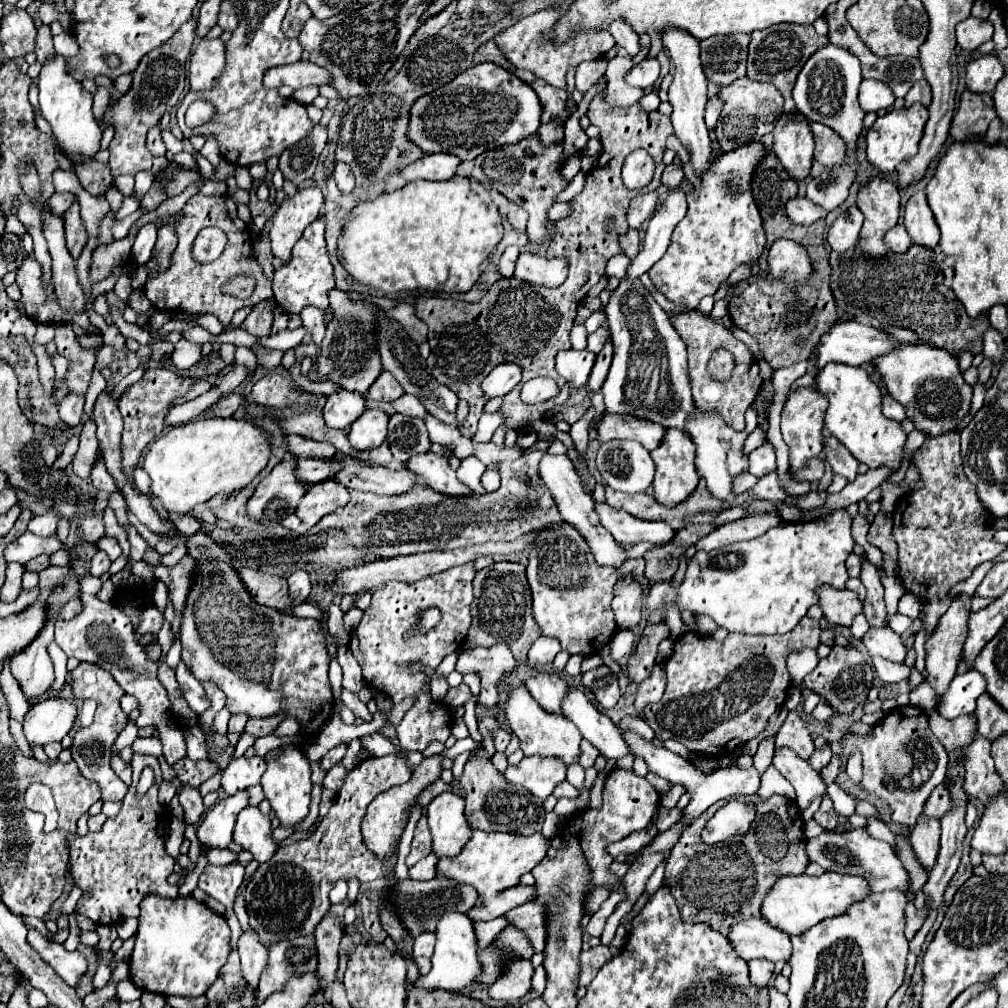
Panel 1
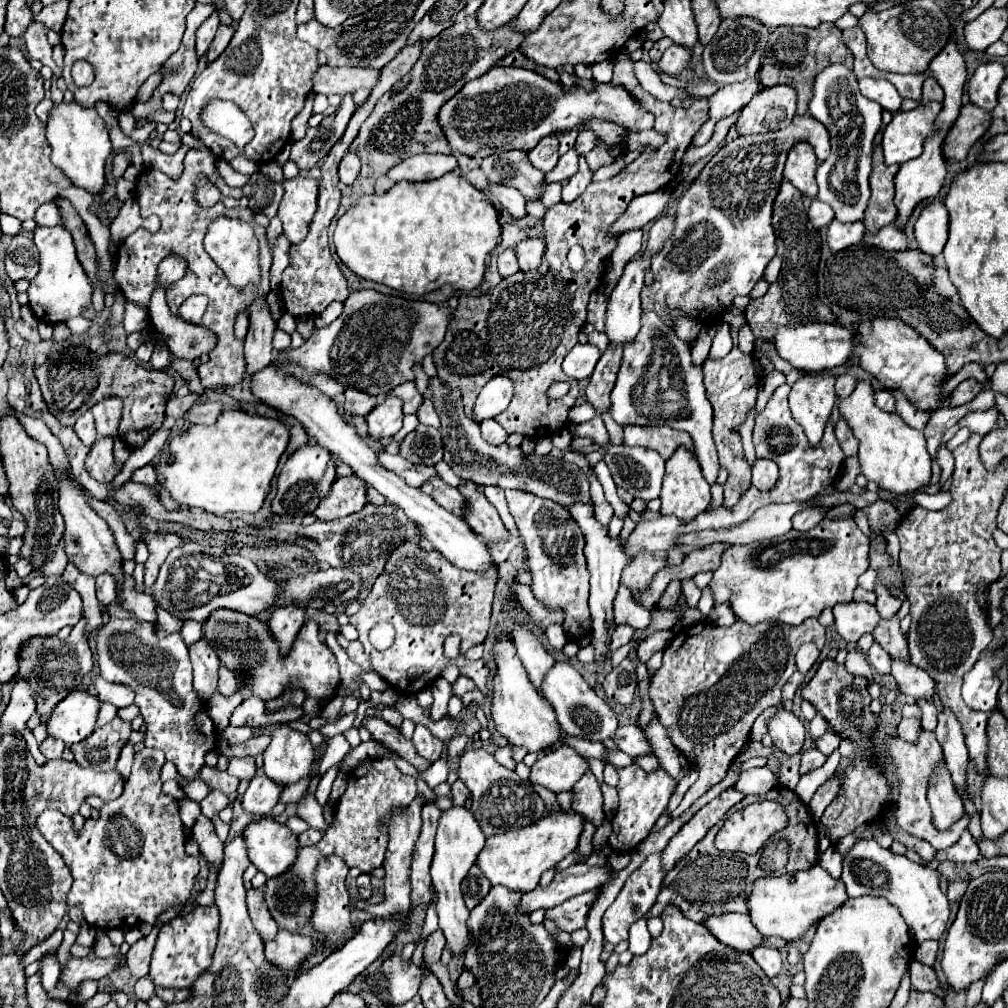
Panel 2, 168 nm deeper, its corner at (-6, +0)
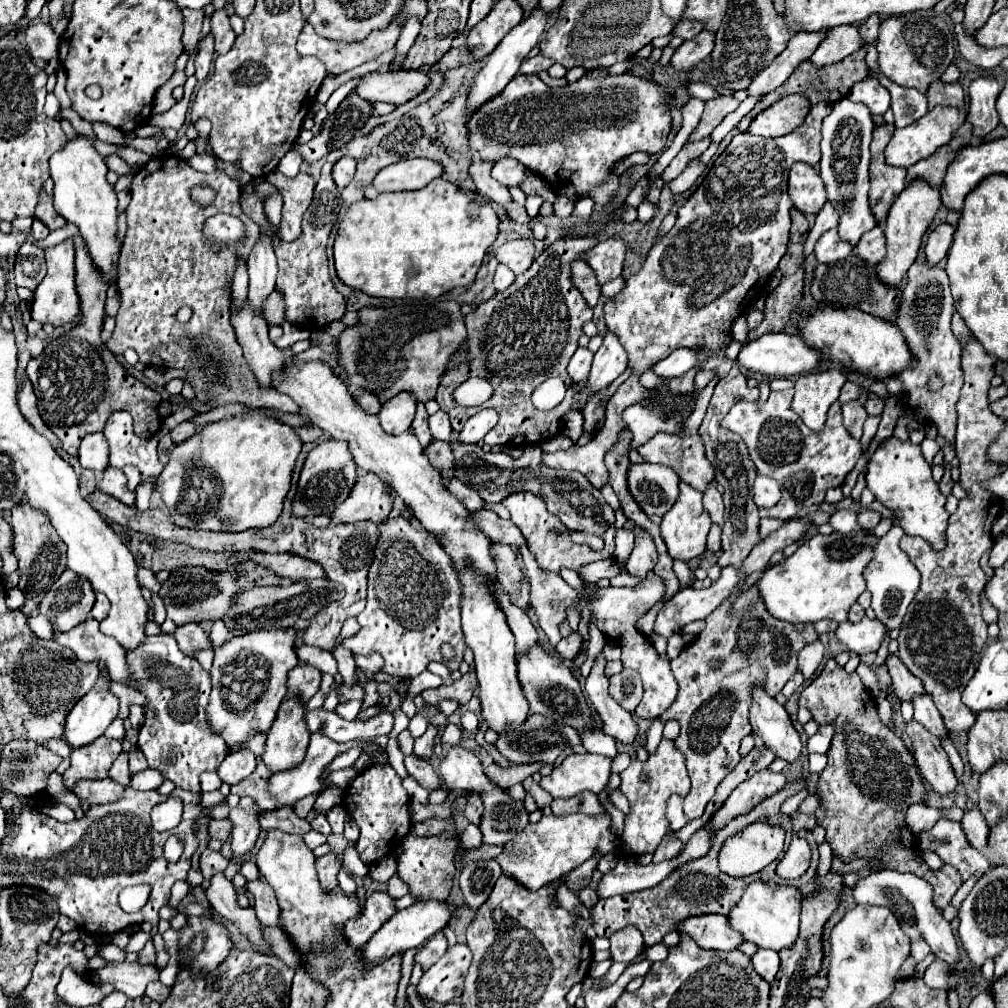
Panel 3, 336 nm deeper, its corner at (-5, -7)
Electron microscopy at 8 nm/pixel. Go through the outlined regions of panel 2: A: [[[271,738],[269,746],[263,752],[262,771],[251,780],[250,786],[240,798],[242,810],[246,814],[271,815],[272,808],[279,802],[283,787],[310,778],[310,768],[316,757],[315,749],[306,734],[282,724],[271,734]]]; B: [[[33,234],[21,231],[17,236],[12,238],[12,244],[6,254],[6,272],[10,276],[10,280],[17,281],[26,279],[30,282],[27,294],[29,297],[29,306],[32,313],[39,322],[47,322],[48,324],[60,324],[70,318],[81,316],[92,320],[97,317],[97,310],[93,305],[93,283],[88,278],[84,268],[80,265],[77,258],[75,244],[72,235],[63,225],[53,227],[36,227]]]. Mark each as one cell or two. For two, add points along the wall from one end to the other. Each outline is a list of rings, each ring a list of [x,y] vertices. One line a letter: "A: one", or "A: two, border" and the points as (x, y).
A: two, border (261, 772), (272, 780), (283, 786)
B: two, border (32, 234), (32, 240), (38, 253), (38, 268), (35, 275), (29, 280)

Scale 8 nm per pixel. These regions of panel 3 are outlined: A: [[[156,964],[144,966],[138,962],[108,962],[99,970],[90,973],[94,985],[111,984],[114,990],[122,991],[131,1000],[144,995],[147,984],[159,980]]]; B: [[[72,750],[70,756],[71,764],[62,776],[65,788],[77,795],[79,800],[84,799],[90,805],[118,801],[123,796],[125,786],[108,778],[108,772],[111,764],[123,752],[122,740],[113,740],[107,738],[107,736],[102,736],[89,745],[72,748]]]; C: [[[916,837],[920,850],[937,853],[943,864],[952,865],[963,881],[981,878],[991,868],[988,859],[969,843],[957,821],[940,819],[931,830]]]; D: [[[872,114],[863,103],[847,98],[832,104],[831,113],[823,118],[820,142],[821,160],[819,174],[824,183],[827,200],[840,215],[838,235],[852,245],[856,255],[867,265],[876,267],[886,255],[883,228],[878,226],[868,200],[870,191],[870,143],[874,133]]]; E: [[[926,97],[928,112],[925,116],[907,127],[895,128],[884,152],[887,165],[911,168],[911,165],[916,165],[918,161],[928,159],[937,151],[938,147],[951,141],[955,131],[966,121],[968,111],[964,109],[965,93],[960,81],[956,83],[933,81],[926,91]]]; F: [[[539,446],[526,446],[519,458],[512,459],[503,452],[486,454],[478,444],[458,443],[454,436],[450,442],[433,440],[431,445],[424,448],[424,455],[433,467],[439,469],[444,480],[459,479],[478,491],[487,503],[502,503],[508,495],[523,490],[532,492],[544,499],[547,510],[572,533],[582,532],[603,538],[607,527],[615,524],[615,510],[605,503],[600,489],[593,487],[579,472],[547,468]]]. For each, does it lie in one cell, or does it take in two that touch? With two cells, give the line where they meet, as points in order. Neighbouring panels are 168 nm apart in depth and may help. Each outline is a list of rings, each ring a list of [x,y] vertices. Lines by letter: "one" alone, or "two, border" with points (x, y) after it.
A: one
B: two, border (107, 778), (83, 779), (71, 790)
C: one
D: two, border (877, 226), (875, 225), (867, 230), (860, 237), (855, 245), (855, 249)
E: two, border (963, 107), (939, 104), (928, 110)
F: two, border (450, 442), (449, 446), (454, 457), (454, 475), (456, 477)

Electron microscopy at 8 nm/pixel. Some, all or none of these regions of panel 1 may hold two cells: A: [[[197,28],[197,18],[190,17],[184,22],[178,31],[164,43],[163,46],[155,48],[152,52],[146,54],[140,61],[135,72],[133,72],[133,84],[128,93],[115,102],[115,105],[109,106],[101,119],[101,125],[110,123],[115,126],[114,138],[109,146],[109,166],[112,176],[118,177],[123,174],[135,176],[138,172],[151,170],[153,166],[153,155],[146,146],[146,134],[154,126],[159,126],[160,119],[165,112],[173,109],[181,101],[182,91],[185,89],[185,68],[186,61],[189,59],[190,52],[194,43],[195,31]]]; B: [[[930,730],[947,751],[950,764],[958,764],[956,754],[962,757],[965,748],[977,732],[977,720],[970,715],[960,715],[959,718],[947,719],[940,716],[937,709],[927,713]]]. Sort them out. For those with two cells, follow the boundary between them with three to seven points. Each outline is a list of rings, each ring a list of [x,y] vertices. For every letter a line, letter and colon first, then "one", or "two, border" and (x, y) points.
A: one
B: one

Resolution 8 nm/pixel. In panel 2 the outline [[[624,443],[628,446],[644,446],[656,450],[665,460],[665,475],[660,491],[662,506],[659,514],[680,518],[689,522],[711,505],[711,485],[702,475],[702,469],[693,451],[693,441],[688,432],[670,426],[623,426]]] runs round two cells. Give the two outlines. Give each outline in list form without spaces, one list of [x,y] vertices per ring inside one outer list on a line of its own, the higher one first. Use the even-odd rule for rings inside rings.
[[[623,426],[624,443],[628,446],[644,446],[656,450],[662,459],[670,457],[679,446],[693,449],[693,441],[688,432],[675,430],[670,426]]]
[[[684,445],[679,446],[665,460],[665,475],[659,498],[662,502],[659,514],[677,517],[686,522],[703,513],[711,505],[711,485],[702,475],[702,469],[693,449],[686,448]]]

